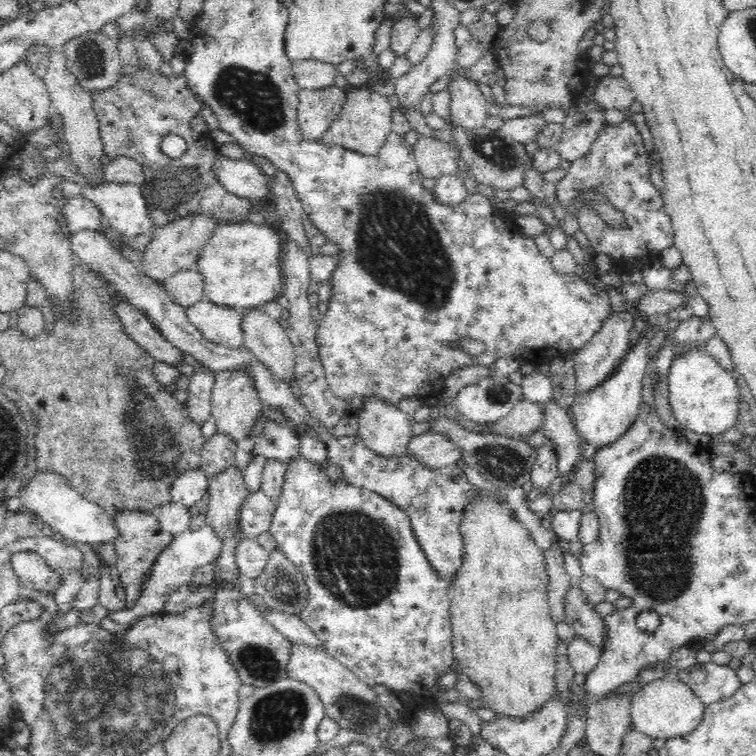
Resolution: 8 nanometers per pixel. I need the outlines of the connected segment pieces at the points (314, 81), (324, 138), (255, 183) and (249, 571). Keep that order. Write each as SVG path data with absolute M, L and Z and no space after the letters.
M319 58L294 59L292 70L301 88L323 87L335 84L335 63Z
M355 89L354 92L349 92L343 112L332 122L331 128L321 135L319 141L325 145L345 146L362 154L376 154L391 131L393 108L391 99L375 91Z
M224 156L218 158L216 173L228 191L254 202L266 198L273 186L273 177L266 175L258 165L246 158L242 160L232 160Z
M257 539L239 541L233 550L236 570L250 579L256 578L264 572L270 553Z

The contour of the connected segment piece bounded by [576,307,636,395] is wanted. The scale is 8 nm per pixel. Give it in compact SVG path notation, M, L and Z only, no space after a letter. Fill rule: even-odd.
M618 307L600 332L588 344L578 349L576 378L580 395L590 394L598 386L604 385L604 382L608 382L610 378L616 376L620 366L626 362L630 352L630 332L632 332L635 315L635 312L628 312Z

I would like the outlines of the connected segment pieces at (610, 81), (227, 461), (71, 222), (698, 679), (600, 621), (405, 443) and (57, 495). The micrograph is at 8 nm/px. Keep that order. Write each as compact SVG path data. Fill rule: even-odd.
M602 76L593 96L601 107L608 110L627 110L636 100L636 93L623 76Z
M216 431L208 438L201 451L202 470L207 472L209 478L235 464L238 443L239 440L226 431Z
M81 194L71 198L62 210L66 216L70 234L78 230L98 230L100 228L102 213L99 207Z
M696 662L690 668L684 669L683 674L678 679L696 691L696 695L704 702L707 708L716 702L731 698L745 686L736 670L732 670L728 665L718 666L713 662L704 664Z
M572 581L567 586L564 597L565 622L574 628L575 636L587 640L601 650L610 640L610 629L606 617L600 613L598 605L590 600L588 593Z
M368 402L366 412L359 415L358 435L368 448L382 458L398 458L409 450L411 417L386 402Z
M38 474L29 486L20 491L19 496L25 511L38 514L38 517L54 531L82 545L90 545L97 549L106 544L116 544L122 536L122 531L116 526L116 521L111 515L100 505L84 500L79 493L64 482L64 479L56 475Z

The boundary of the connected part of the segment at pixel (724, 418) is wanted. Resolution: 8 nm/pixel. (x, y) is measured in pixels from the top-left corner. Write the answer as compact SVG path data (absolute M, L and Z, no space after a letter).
M690 352L680 360L673 360L669 373L670 404L680 428L708 436L724 436L738 428L740 387L736 379L707 352Z

